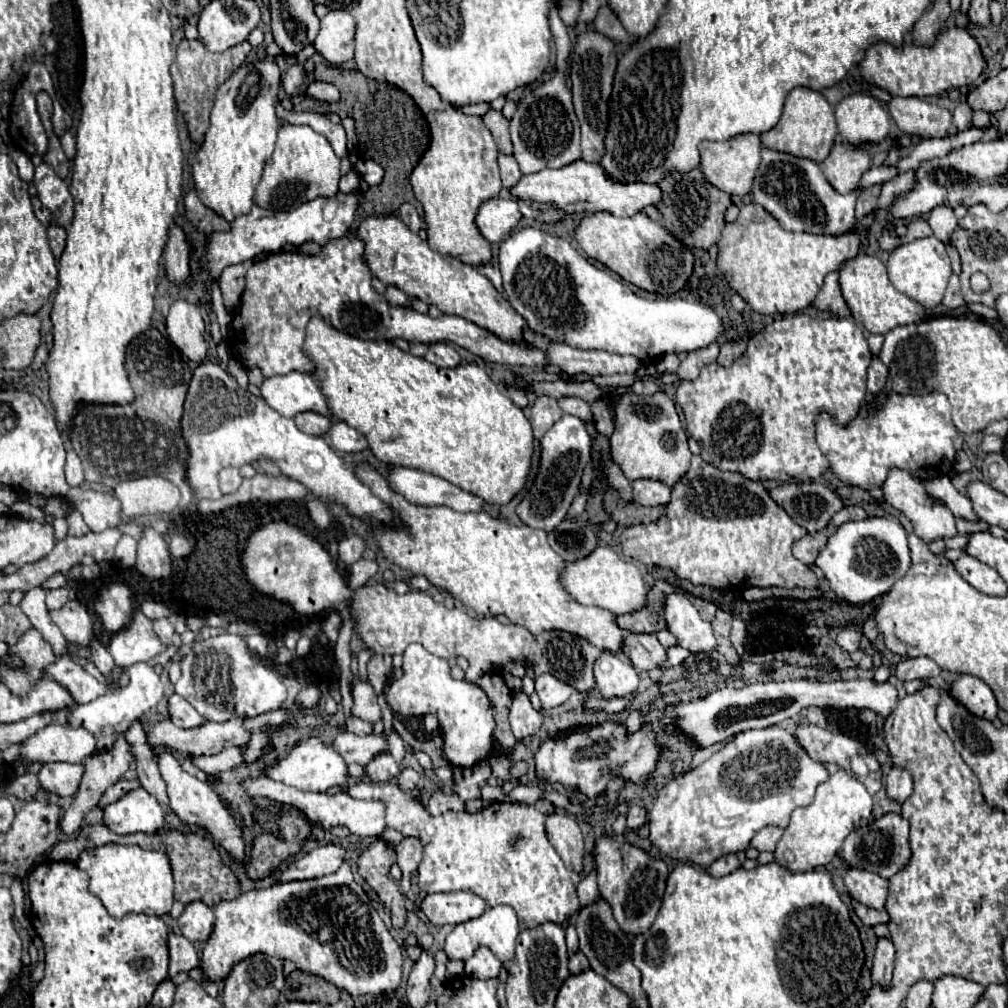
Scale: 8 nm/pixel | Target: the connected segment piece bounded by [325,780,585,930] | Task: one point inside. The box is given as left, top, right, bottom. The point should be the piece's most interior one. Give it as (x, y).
(473, 852)

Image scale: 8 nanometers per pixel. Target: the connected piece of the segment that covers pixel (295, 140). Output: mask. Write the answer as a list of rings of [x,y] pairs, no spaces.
[[[281,126],[273,156],[267,160],[261,182],[255,190],[255,204],[275,212],[289,212],[305,200],[319,196],[335,196],[339,192],[339,158],[335,156],[329,140],[315,132],[311,126]]]

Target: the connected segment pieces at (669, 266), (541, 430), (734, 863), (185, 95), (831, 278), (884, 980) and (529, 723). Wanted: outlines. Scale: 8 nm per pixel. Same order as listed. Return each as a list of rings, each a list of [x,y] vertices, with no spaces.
[[[595,212],[583,216],[575,228],[575,240],[583,252],[617,272],[623,280],[655,294],[679,292],[687,276],[691,276],[691,250],[683,248],[659,222],[653,222],[645,212],[617,218],[611,212]]]
[[[537,396],[529,414],[531,414],[529,420],[533,426],[533,438],[535,440],[541,440],[543,434],[563,416],[561,408],[557,406],[557,400],[549,398],[549,396]]]
[[[727,854],[727,856],[717,858],[717,860],[707,868],[707,872],[709,872],[711,876],[725,876],[725,874],[731,874],[733,870],[737,870],[739,866],[741,866],[741,864],[739,864],[737,856],[735,856],[735,854]]]
[[[183,38],[177,46],[177,58],[171,64],[171,76],[175,82],[175,100],[177,100],[177,108],[183,114],[183,120],[187,124],[187,132],[191,142],[201,144],[203,136],[209,128],[209,112],[211,112],[211,104],[215,100],[215,88],[227,80],[227,76],[231,76],[231,72],[235,68],[239,68],[247,54],[251,52],[251,44],[249,42],[241,42],[225,52],[213,54],[209,52],[199,40],[187,40]]]
[[[833,272],[833,274],[829,274],[827,278],[825,278],[825,284],[823,284],[823,288],[819,290],[819,294],[817,294],[817,298],[813,300],[813,306],[817,308],[817,310],[829,310],[829,312],[833,312],[833,314],[837,314],[837,316],[851,316],[851,312],[849,312],[849,308],[847,308],[847,304],[845,304],[845,300],[843,300],[843,296],[841,296],[841,290],[839,290],[839,282],[837,282],[837,272]]]
[[[879,938],[875,948],[875,960],[871,978],[875,984],[889,984],[891,972],[893,972],[893,960],[895,960],[895,946],[889,938]]]
[[[517,692],[513,696],[513,706],[511,706],[511,714],[509,714],[509,720],[511,720],[511,728],[513,728],[513,734],[523,740],[527,736],[531,736],[533,732],[539,730],[541,726],[541,714],[531,706],[529,702],[529,696],[525,692]]]

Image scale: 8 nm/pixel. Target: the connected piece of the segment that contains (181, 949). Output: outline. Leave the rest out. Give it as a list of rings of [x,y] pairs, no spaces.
[[[171,932],[167,940],[167,948],[169,948],[169,978],[173,978],[179,972],[189,972],[191,968],[199,966],[197,950],[185,936]]]

